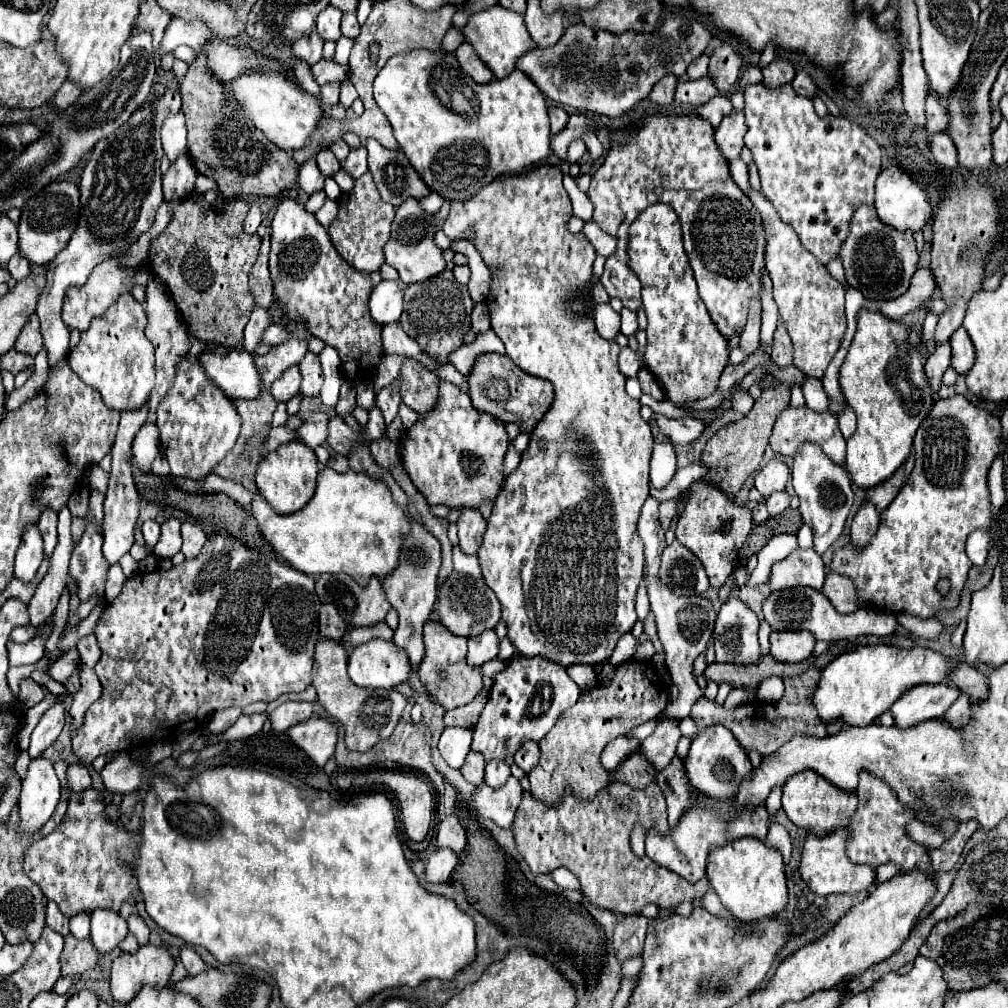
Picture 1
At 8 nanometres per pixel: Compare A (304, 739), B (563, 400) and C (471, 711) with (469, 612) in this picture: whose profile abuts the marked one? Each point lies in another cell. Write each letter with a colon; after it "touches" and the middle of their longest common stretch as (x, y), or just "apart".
A: apart
B: touches (494, 594)
C: apart

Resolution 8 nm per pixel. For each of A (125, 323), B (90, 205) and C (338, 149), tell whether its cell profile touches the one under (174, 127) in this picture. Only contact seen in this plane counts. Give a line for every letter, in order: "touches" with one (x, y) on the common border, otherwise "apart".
A: apart
B: touches (160, 129)
C: apart

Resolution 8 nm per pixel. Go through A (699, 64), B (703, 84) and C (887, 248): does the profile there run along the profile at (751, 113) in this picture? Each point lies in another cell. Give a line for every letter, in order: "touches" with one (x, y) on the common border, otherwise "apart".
A: apart
B: apart
C: touches (848, 225)

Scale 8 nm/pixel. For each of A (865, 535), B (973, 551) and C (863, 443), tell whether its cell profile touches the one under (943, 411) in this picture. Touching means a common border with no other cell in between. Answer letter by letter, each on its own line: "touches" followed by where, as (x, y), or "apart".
A: touches (871, 537)
B: touches (965, 544)
C: touches (920, 424)

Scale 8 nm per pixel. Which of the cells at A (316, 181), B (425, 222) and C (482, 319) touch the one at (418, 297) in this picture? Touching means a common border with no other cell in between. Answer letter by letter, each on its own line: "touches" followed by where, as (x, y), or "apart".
A: apart
B: touches (425, 279)
C: touches (470, 316)

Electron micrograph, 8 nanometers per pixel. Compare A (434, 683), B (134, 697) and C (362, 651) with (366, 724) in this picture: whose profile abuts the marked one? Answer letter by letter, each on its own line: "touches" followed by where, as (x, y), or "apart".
A: apart
B: touches (313, 660)
C: touches (361, 685)

